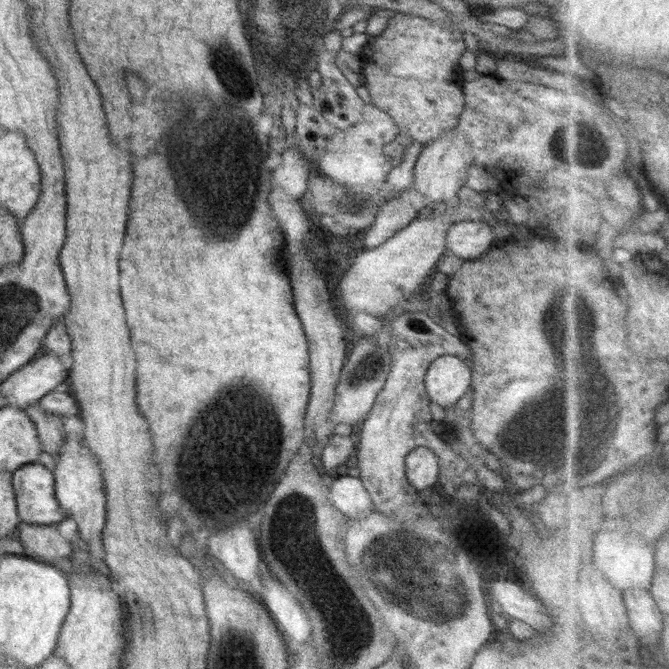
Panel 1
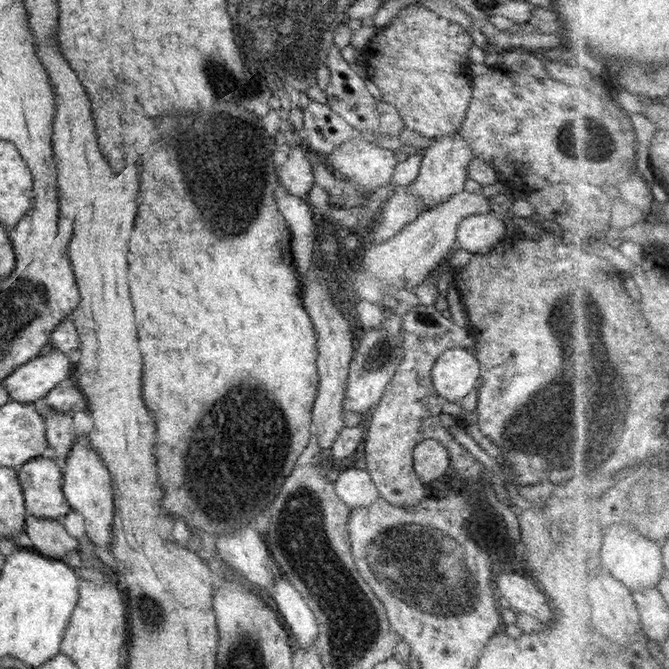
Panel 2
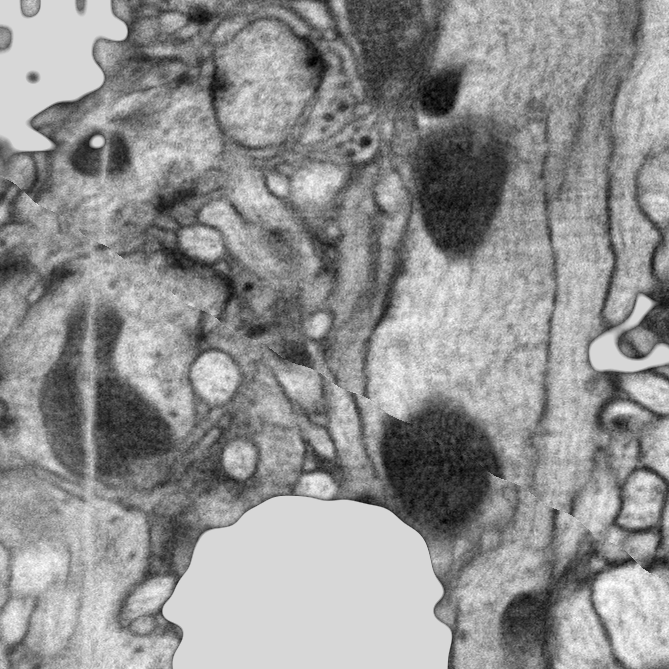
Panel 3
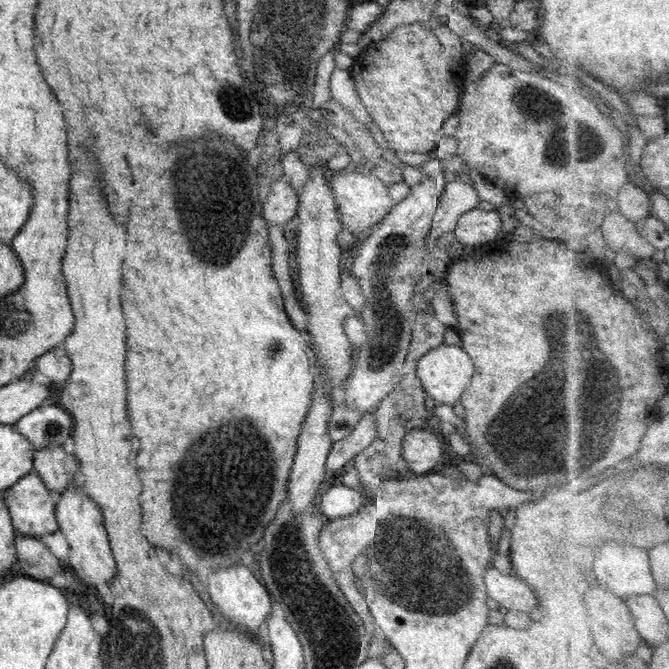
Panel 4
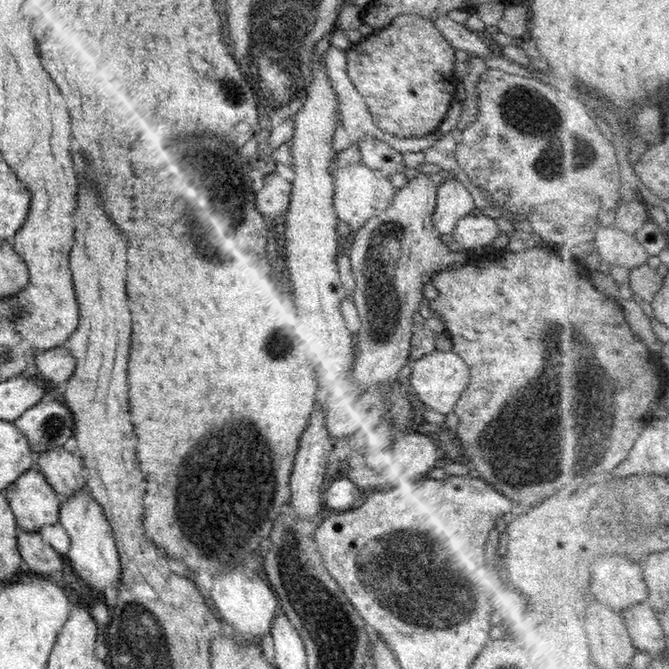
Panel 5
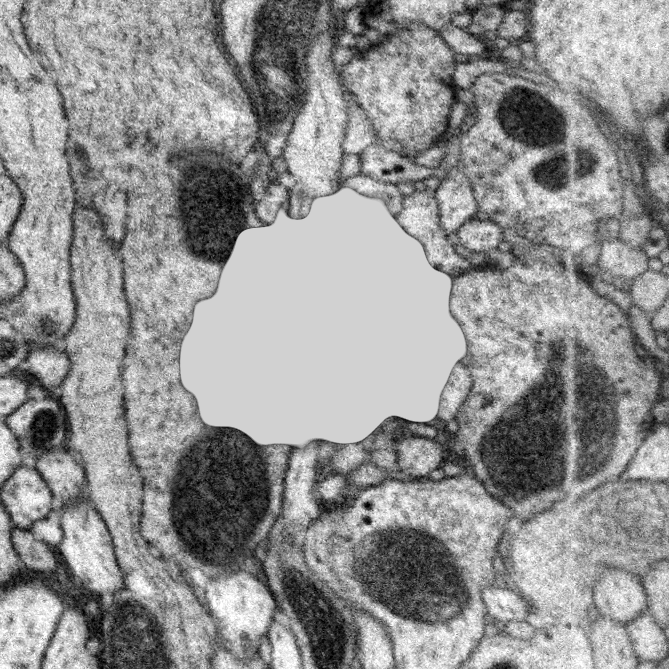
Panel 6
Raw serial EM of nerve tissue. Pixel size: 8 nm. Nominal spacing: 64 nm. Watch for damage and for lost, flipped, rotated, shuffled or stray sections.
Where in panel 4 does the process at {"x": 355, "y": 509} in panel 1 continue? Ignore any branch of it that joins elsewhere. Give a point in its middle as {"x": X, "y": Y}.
{"x": 338, "y": 502}

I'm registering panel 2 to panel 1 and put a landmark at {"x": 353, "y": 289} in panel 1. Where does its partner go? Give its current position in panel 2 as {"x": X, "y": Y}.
{"x": 361, "y": 282}

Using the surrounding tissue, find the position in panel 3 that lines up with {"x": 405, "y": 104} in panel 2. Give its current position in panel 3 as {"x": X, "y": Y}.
{"x": 278, "y": 116}

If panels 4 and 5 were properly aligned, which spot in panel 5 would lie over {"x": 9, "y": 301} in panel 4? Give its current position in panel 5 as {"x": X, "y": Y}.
{"x": 14, "y": 295}

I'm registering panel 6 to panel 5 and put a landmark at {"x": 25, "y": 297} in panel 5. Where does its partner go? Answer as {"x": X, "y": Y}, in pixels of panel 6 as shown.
{"x": 21, "y": 293}

